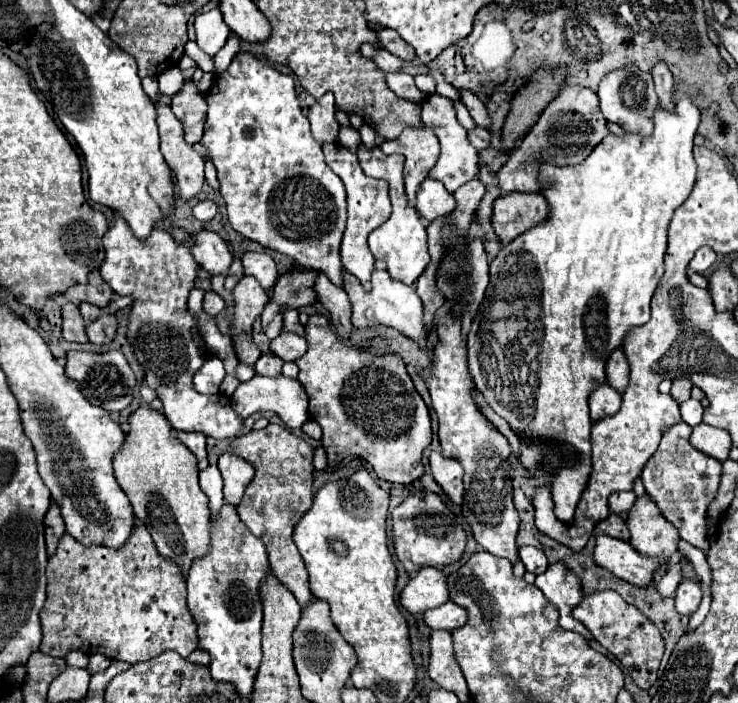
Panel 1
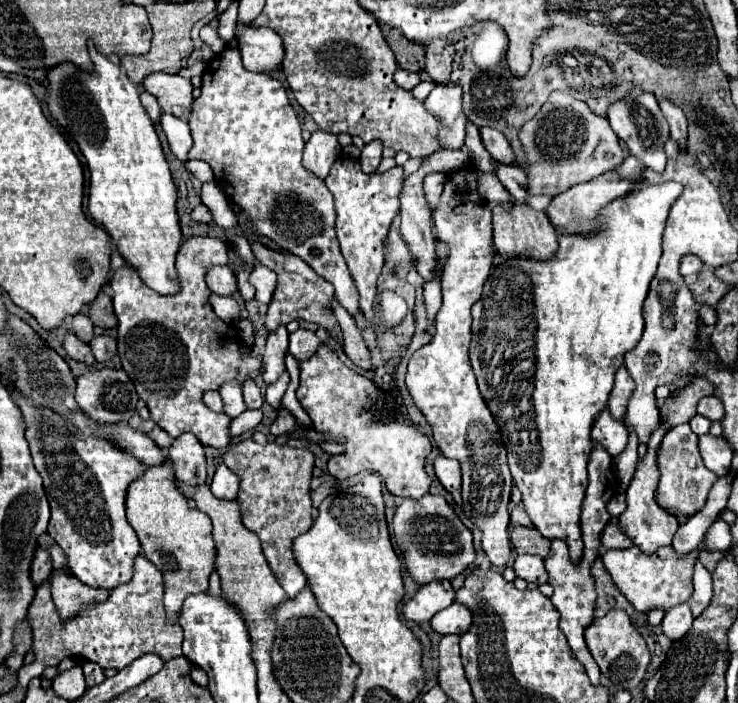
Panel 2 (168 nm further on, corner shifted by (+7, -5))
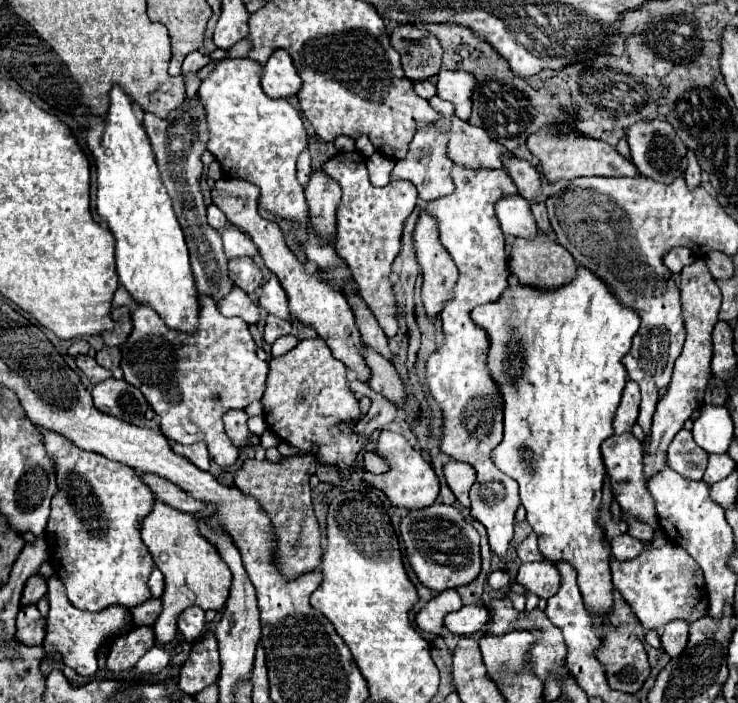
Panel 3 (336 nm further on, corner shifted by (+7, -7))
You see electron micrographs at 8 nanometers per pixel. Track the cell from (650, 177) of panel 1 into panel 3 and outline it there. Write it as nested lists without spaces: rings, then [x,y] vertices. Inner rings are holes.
[[[578,266],[578,276],[572,284],[558,290],[510,286],[500,302],[474,308],[472,320],[490,336],[488,370],[504,396],[504,440],[492,450],[492,462],[520,484],[522,506],[528,512],[526,522],[538,536],[542,556],[552,564],[558,560],[568,562],[578,572],[586,610],[592,612],[596,636],[604,640],[606,616],[614,606],[614,584],[610,580],[610,544],[596,516],[606,476],[600,446],[614,434],[612,420],[626,384],[622,358],[628,354],[632,336],[640,328],[640,318],[622,306],[598,276]]]

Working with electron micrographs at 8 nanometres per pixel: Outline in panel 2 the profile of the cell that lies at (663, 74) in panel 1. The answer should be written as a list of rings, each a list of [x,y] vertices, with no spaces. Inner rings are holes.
[[[668,98],[660,100],[658,106],[670,124],[670,136],[682,144],[682,152],[684,152],[686,150],[686,116],[684,116],[684,112]]]

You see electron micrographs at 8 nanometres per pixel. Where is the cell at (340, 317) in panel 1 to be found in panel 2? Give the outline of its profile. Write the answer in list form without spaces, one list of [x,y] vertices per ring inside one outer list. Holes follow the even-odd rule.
[[[332,300],[332,312],[342,328],[342,350],[344,354],[360,368],[364,370],[370,370],[372,368],[372,362],[370,362],[370,352],[362,340],[362,334],[360,330],[356,330],[356,324],[352,320],[352,316],[340,306],[340,302]]]

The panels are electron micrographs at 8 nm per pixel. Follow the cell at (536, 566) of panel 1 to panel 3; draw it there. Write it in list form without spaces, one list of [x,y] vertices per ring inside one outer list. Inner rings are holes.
[[[546,560],[522,564],[520,570],[518,570],[516,580],[522,586],[526,586],[528,592],[532,592],[540,598],[550,598],[560,588],[560,572],[554,564],[550,564]]]

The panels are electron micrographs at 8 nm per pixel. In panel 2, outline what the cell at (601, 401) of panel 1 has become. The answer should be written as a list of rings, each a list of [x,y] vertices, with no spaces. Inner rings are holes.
[[[602,410],[592,426],[592,440],[600,442],[612,456],[616,456],[626,448],[628,430],[622,426],[622,422],[612,418],[608,410]]]

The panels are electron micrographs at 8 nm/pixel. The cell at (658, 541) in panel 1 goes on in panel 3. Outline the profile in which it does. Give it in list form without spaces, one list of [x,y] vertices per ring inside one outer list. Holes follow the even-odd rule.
[[[696,260],[694,264],[686,266],[680,272],[678,288],[680,288],[682,316],[684,316],[684,324],[686,324],[686,344],[684,344],[684,350],[682,350],[680,358],[676,360],[668,392],[666,392],[664,398],[660,398],[656,414],[654,414],[650,450],[648,450],[646,458],[644,458],[646,478],[650,478],[652,474],[660,472],[660,468],[664,468],[668,444],[682,430],[682,426],[690,418],[690,414],[698,406],[704,404],[704,392],[706,392],[708,380],[712,376],[712,370],[710,370],[710,360],[712,360],[712,330],[714,330],[714,324],[718,322],[718,310],[720,310],[720,300],[722,300],[720,288],[714,282],[712,274],[708,272],[704,260],[700,260],[700,262]]]

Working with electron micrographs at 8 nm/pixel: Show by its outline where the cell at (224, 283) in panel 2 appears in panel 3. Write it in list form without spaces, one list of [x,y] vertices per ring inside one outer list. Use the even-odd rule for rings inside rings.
[[[232,288],[232,292],[226,296],[226,300],[220,300],[220,312],[224,316],[242,318],[246,324],[258,324],[262,320],[260,308],[240,288]]]

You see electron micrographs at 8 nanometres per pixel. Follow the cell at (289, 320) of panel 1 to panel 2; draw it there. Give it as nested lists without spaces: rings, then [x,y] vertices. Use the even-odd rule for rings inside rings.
[[[296,330],[290,334],[290,348],[288,352],[296,358],[296,360],[304,360],[304,358],[310,358],[318,344],[322,340],[316,336],[316,334],[304,334],[304,330]]]

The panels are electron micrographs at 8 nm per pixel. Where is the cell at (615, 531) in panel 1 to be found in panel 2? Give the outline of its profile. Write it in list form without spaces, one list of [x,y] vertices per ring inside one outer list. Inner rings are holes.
[[[608,524],[600,536],[600,542],[604,548],[630,548],[632,540],[622,534],[622,530],[616,524]]]

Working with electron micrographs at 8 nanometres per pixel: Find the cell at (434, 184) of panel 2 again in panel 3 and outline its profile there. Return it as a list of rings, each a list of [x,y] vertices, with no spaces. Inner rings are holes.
[[[434,96],[430,100],[430,106],[440,114],[440,120],[436,120],[436,124],[424,124],[424,128],[416,130],[416,136],[412,138],[412,142],[408,144],[408,154],[404,160],[396,160],[396,166],[390,174],[392,180],[408,180],[416,186],[420,200],[430,202],[430,200],[438,200],[442,196],[448,196],[454,192],[454,182],[450,176],[450,170],[454,166],[454,162],[448,158],[446,148],[448,148],[448,130],[450,130],[450,120],[454,116],[454,106],[438,96]]]

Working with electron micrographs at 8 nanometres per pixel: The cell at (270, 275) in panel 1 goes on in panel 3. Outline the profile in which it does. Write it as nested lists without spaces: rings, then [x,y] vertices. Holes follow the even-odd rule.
[[[272,276],[268,282],[262,284],[260,290],[260,308],[268,314],[274,314],[282,320],[292,320],[292,314],[288,310],[288,296],[284,292],[284,288],[280,286],[280,282],[276,280],[276,276]]]

